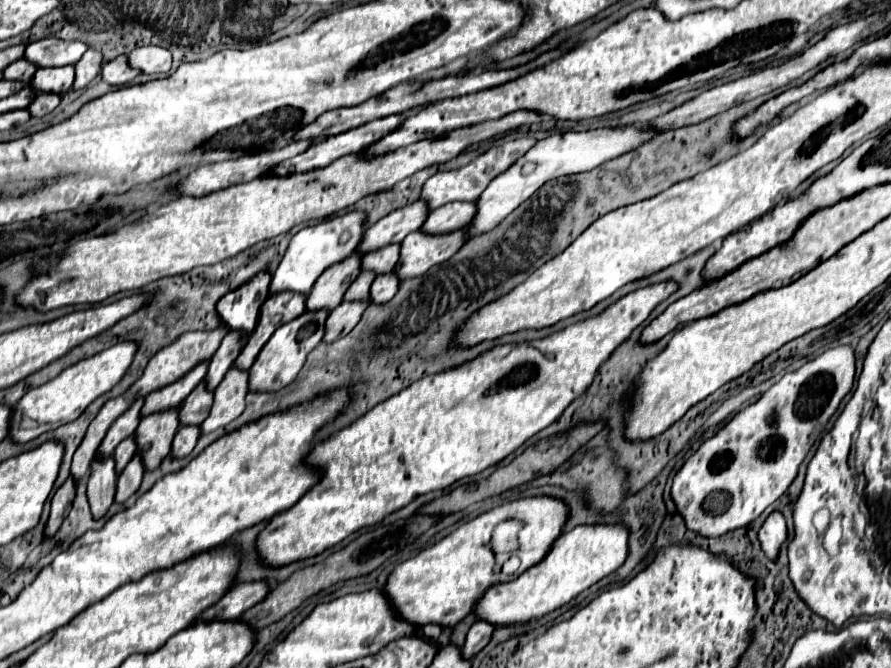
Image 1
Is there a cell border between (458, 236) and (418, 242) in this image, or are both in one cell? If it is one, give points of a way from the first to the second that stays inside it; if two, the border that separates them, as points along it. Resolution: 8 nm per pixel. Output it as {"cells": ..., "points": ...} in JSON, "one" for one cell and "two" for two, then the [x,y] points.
{"cells":"one","points":[[438,241]]}

